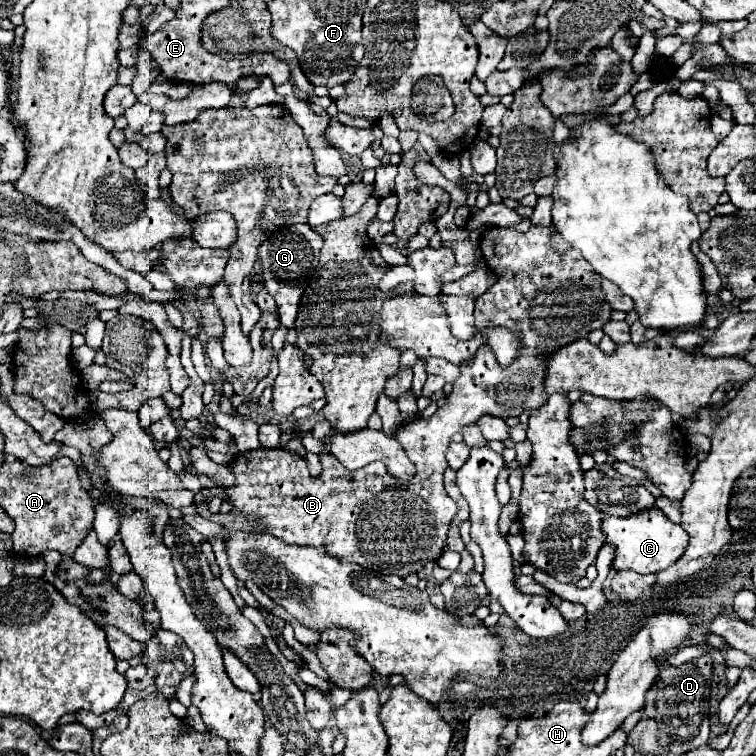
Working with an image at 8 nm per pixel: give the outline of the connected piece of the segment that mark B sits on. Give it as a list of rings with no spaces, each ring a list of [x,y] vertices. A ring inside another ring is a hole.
[[[490,350],[478,352],[470,364],[462,364],[462,376],[454,382],[452,394],[446,398],[446,404],[438,408],[430,418],[416,416],[412,422],[404,422],[394,438],[404,448],[406,456],[414,462],[416,474],[408,478],[408,484],[396,484],[394,488],[386,488],[386,484],[372,484],[372,478],[384,476],[384,464],[372,462],[358,470],[344,470],[344,466],[334,460],[334,456],[322,454],[322,474],[310,476],[306,468],[306,460],[294,452],[278,450],[278,448],[258,448],[250,452],[242,452],[232,462],[232,472],[236,476],[234,488],[228,488],[226,494],[236,510],[250,520],[256,520],[256,530],[268,532],[276,538],[286,540],[288,544],[306,544],[306,546],[326,546],[332,556],[340,560],[348,560],[360,564],[362,568],[394,574],[406,578],[410,574],[418,574],[428,562],[436,562],[442,554],[450,524],[458,512],[456,502],[444,490],[442,474],[448,468],[446,450],[456,432],[462,432],[466,426],[476,424],[484,414],[496,418],[520,416],[522,410],[538,408],[548,398],[542,396],[542,368],[534,364],[534,360],[522,356],[522,360],[514,362],[514,368],[498,368],[494,354]]]

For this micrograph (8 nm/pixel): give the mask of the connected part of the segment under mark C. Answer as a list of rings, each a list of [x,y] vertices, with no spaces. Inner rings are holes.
[[[648,508],[646,512],[636,512],[626,518],[608,516],[600,522],[600,530],[606,544],[614,548],[614,570],[634,570],[638,574],[656,574],[670,568],[686,550],[688,536],[680,524],[674,524],[660,508]]]

